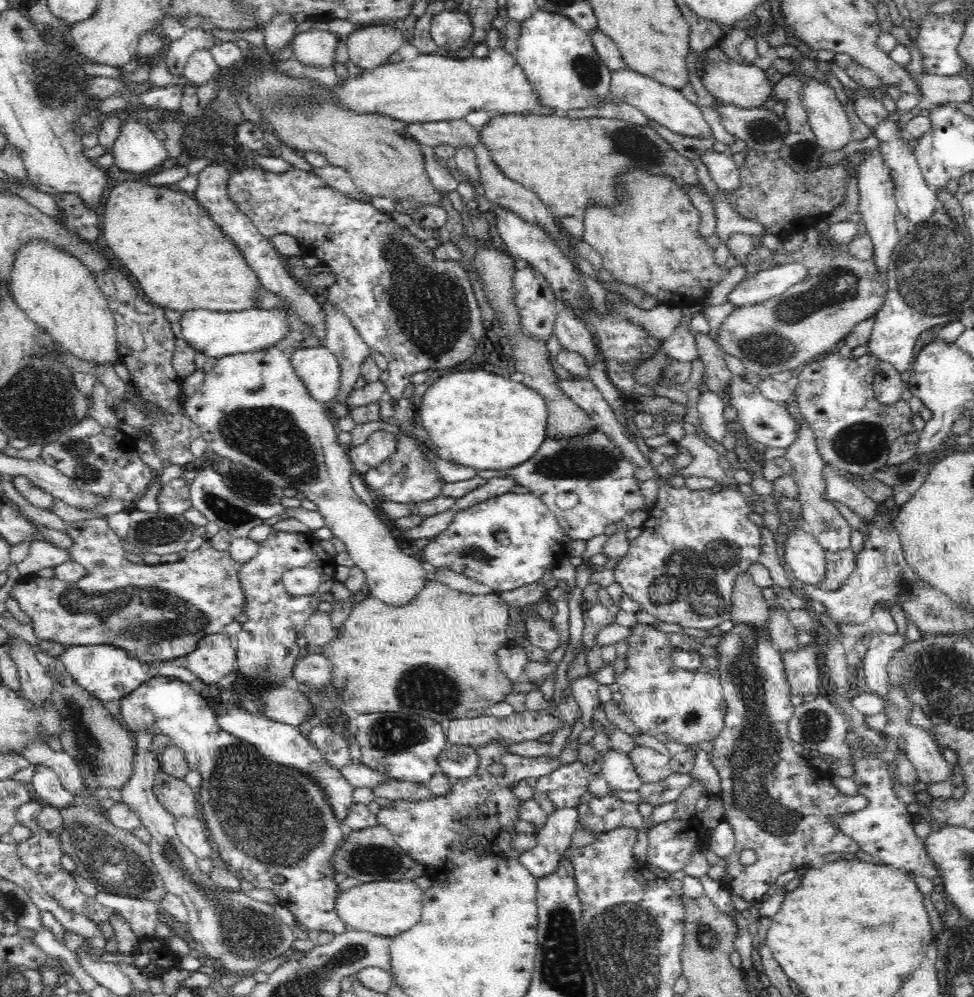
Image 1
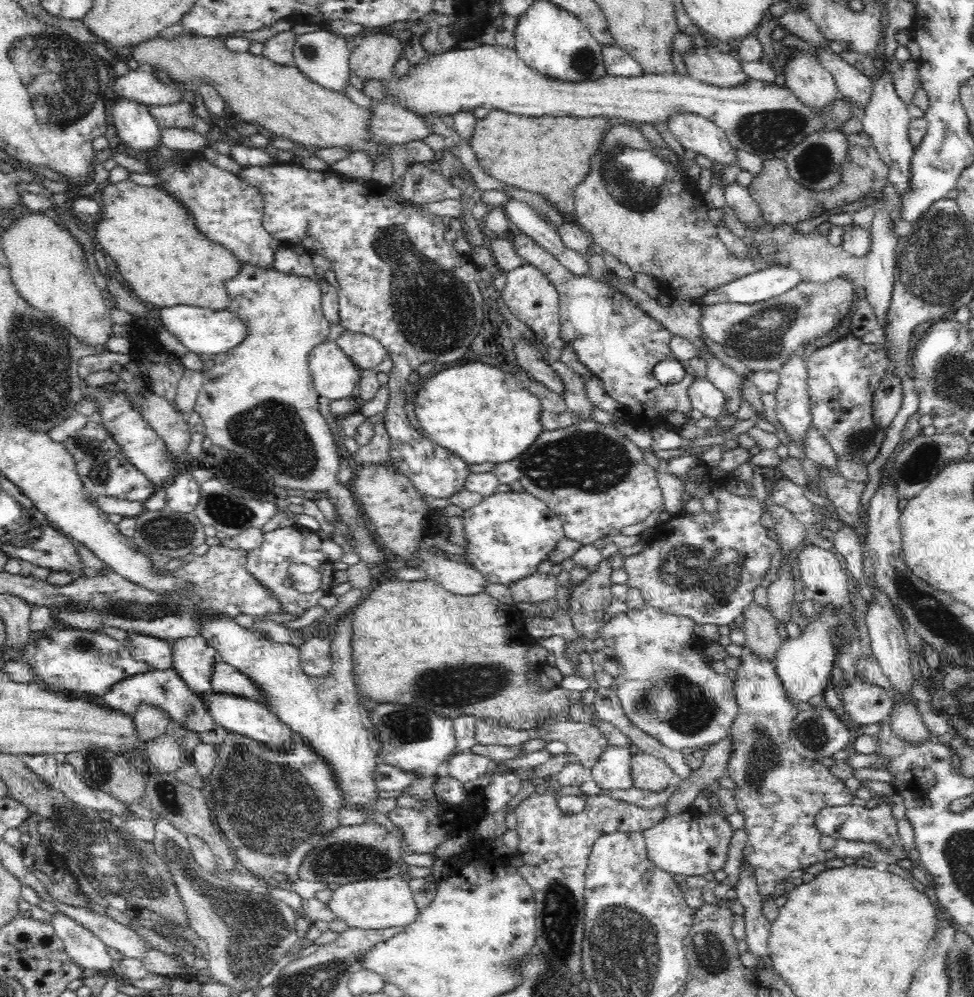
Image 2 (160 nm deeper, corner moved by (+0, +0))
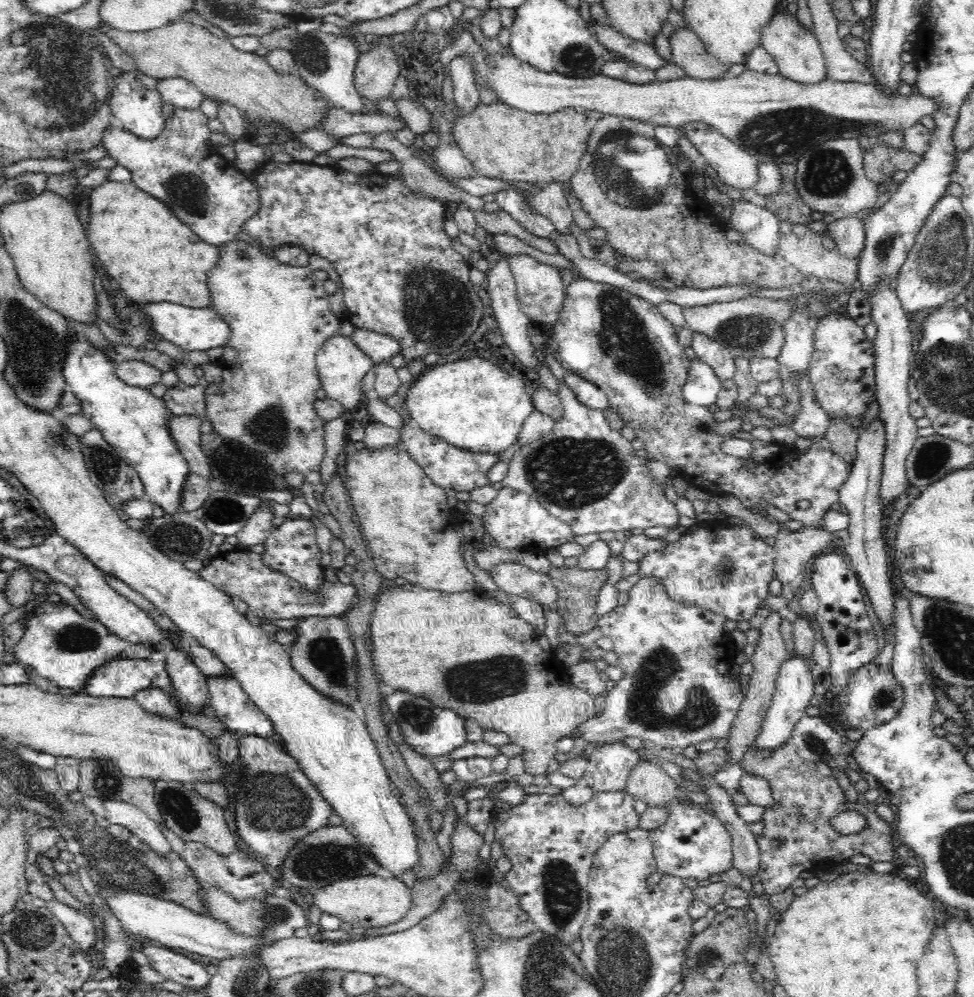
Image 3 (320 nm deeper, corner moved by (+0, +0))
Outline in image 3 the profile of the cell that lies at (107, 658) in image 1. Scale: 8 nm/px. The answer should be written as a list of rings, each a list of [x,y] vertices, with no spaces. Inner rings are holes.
[[[46,600],[21,619],[25,619],[26,630],[12,649],[15,660],[25,666],[32,666],[34,673],[48,678],[58,688],[73,688],[81,692],[94,669],[105,662],[119,658],[149,659],[152,656],[152,648],[148,643],[134,645],[124,641],[110,633],[98,619],[85,618],[74,606],[61,601],[52,603]]]

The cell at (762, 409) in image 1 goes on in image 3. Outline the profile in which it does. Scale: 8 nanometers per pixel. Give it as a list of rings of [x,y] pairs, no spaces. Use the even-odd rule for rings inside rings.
[[[695,332],[691,347],[694,349],[696,357],[706,362],[706,365],[713,369],[716,377],[720,378],[722,383],[735,376],[737,370],[735,357],[720,343],[710,339],[708,335]]]

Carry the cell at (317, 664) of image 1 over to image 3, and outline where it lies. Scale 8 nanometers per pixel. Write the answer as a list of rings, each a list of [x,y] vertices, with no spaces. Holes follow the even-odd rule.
[[[309,616],[297,619],[295,625],[292,632],[296,639],[288,646],[293,669],[319,694],[352,708],[359,700],[356,647],[350,636],[348,621],[343,616]]]

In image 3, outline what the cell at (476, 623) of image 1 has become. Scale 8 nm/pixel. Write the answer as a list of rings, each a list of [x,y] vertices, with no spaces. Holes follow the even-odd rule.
[[[406,584],[404,586],[396,585],[389,587],[384,592],[378,594],[374,610],[372,610],[372,618],[370,620],[371,629],[371,645],[374,646],[372,650],[372,662],[375,673],[378,673],[382,685],[386,686],[385,690],[408,690],[410,694],[419,697],[424,697],[434,703],[434,705],[449,708],[462,717],[474,718],[483,730],[495,730],[508,735],[510,743],[520,746],[524,750],[522,758],[525,764],[525,772],[532,774],[532,776],[546,775],[548,762],[554,758],[556,754],[556,742],[564,737],[570,737],[570,734],[589,718],[596,716],[595,696],[590,694],[587,690],[582,690],[574,686],[571,680],[568,680],[568,668],[558,668],[558,666],[548,666],[548,664],[556,664],[552,662],[555,656],[554,650],[544,652],[544,649],[539,644],[539,637],[541,636],[534,625],[526,622],[520,618],[518,613],[510,605],[502,604],[495,598],[490,598],[482,592],[462,591],[459,593],[445,593],[439,590],[426,590],[418,585]]]

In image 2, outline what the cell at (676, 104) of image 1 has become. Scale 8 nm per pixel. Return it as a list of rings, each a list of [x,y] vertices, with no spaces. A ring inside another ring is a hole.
[[[674,112],[667,125],[688,155],[702,155],[723,167],[738,164],[737,150],[710,119],[689,112]]]

